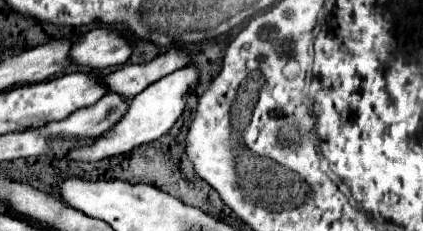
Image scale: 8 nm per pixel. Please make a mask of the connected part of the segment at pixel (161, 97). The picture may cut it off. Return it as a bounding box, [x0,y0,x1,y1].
[69,66,199,162]

